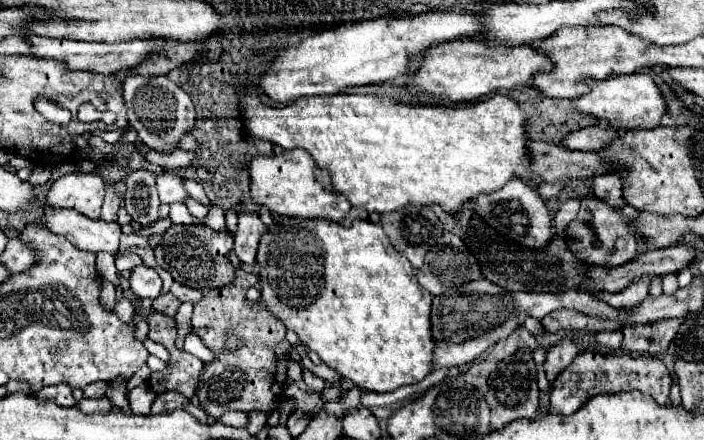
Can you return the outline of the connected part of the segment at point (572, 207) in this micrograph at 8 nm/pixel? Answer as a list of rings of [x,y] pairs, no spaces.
[[[571,199],[567,201],[555,215],[555,229],[557,229],[557,235],[563,235],[565,233],[565,227],[577,217],[579,213],[579,199]]]

